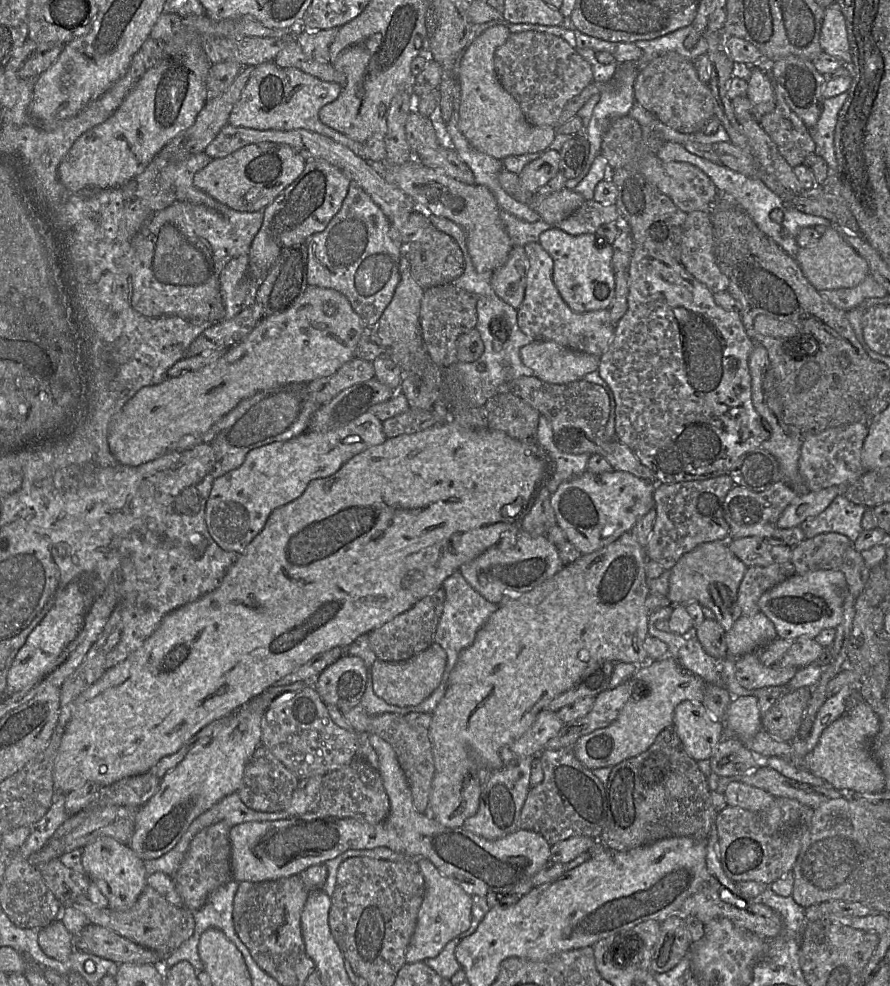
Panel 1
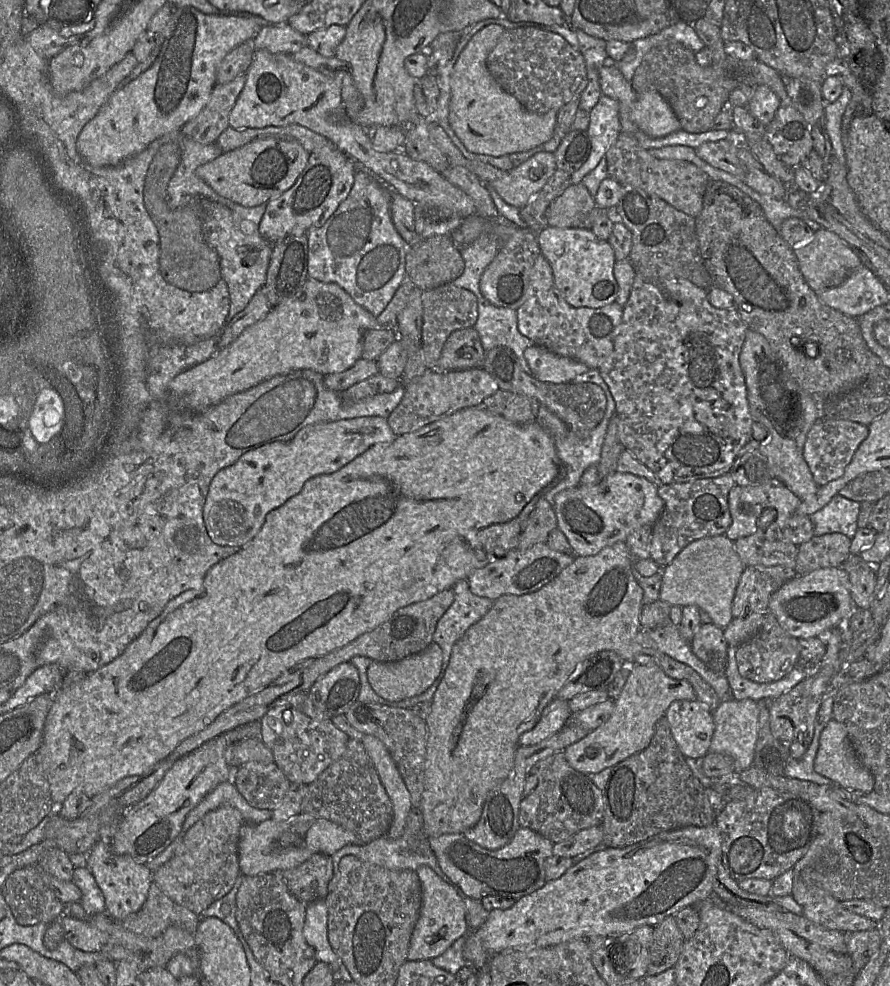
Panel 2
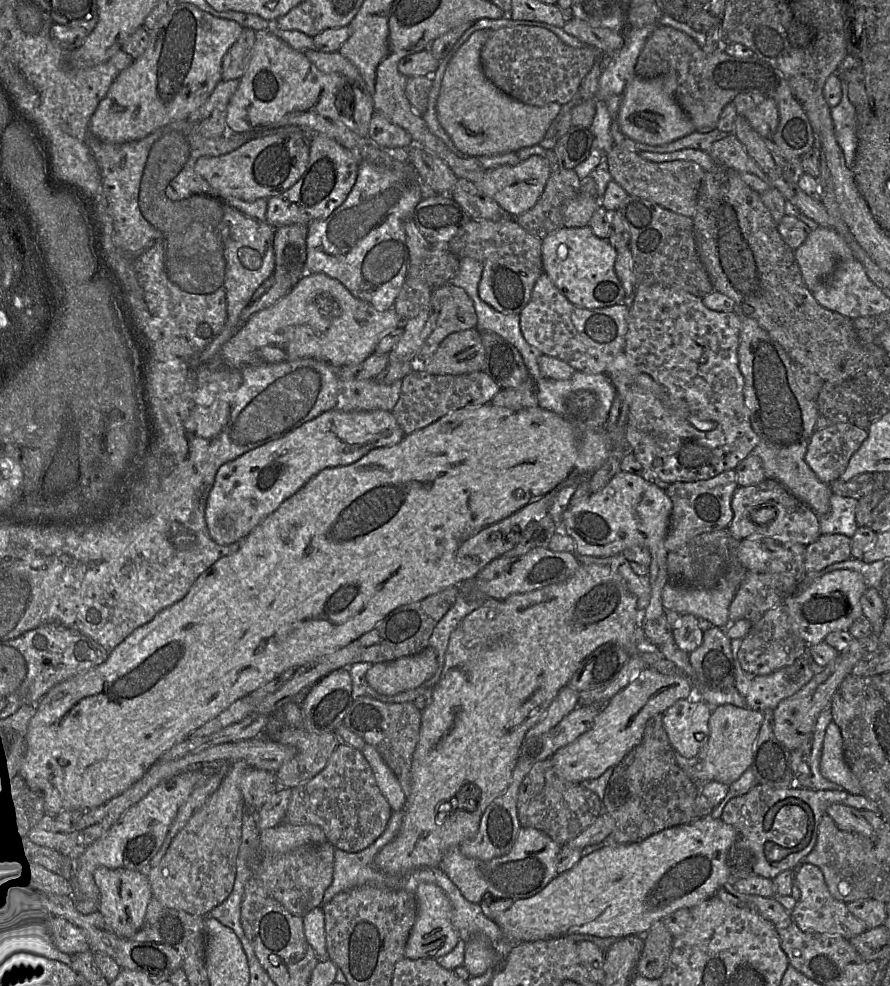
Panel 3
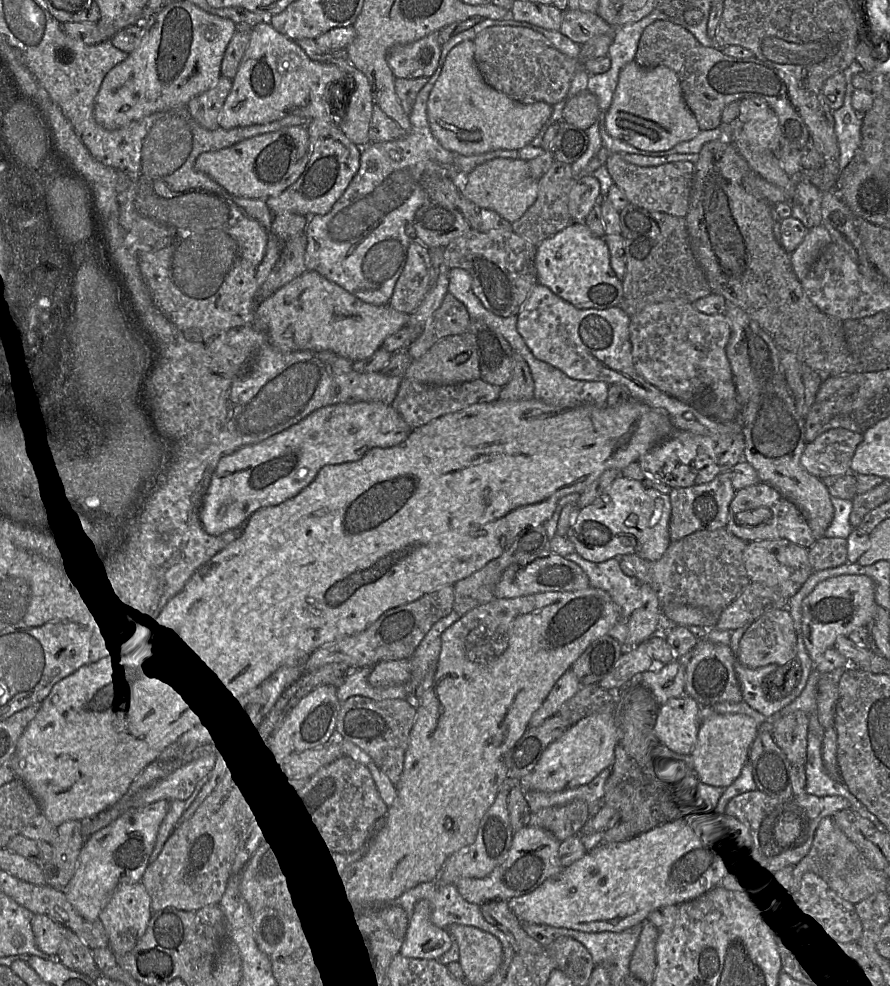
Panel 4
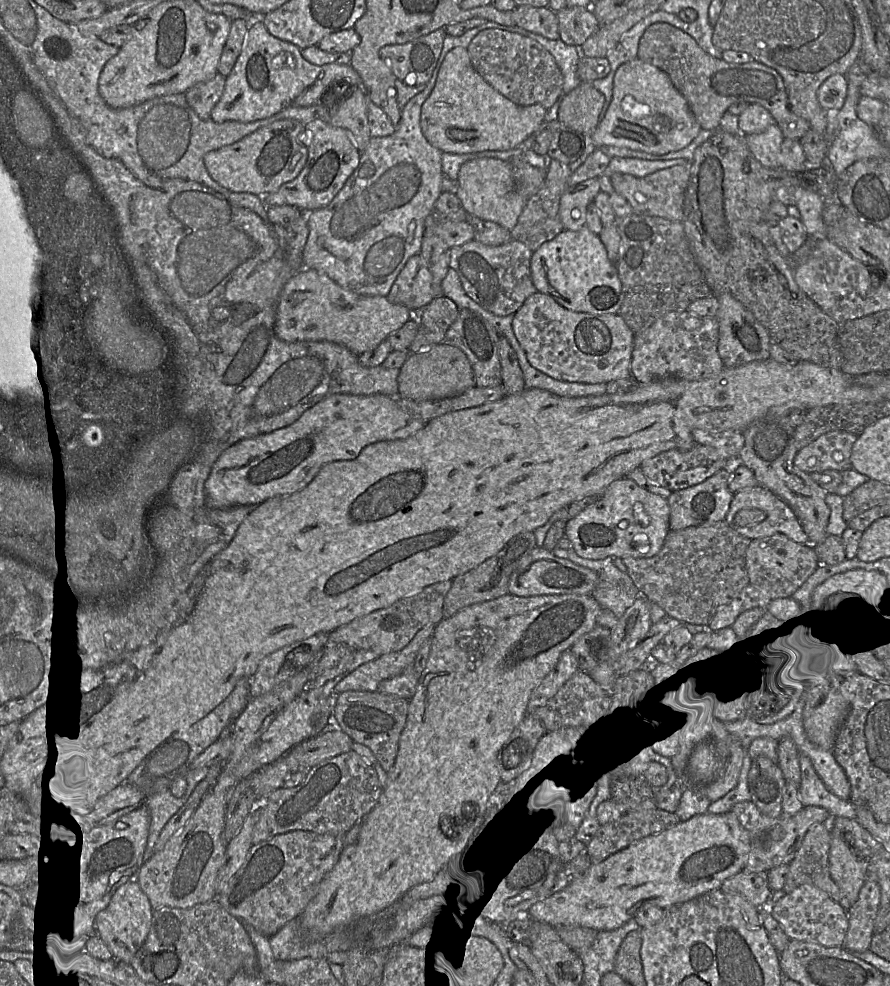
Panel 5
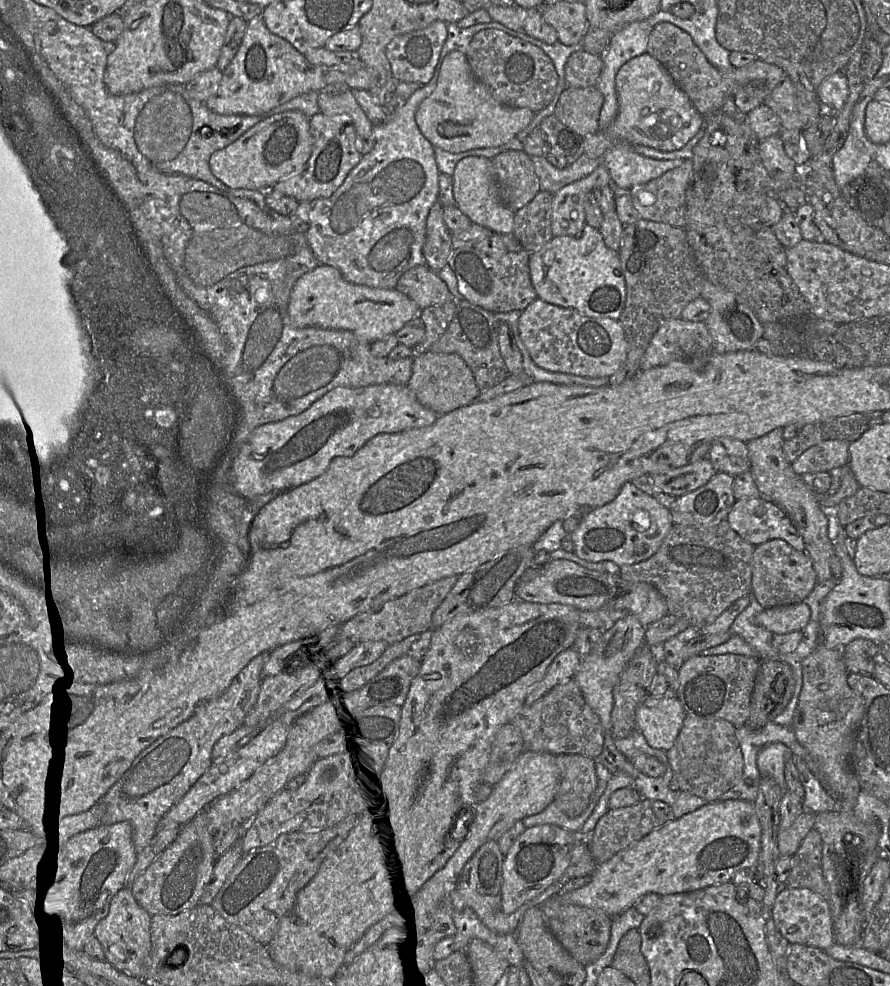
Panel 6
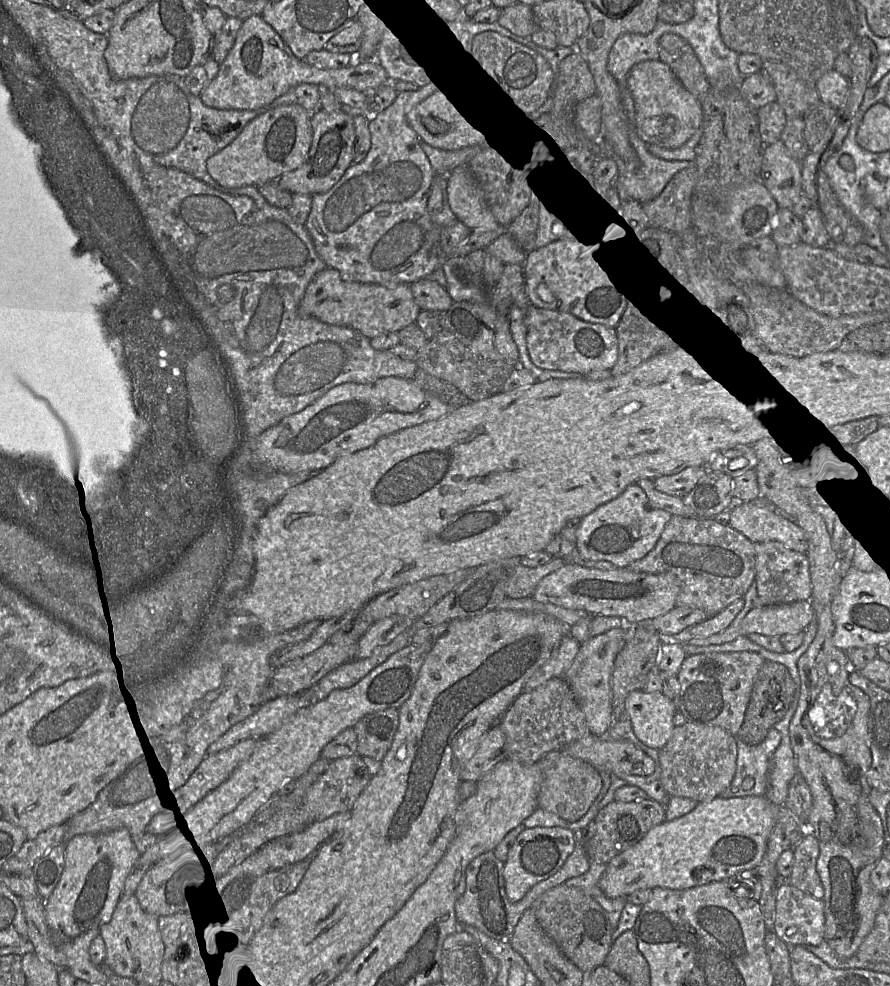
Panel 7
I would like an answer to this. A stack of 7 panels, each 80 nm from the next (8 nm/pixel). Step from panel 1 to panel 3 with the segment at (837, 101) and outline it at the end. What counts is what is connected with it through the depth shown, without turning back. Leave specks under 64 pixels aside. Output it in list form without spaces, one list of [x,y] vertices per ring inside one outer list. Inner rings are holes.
[[[842,81],[842,96],[839,104],[831,108],[836,140],[843,151],[847,167],[852,168],[857,149],[856,107],[848,97],[848,83]]]

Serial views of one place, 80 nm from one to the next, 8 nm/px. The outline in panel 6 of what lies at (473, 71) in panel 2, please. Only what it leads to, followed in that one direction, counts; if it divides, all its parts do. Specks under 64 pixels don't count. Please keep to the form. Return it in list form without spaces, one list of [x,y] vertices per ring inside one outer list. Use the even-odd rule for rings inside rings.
[[[452,51],[444,58],[434,91],[423,100],[415,114],[422,135],[434,146],[450,153],[472,149],[498,147],[517,136],[533,119],[534,112],[528,108],[505,106],[497,102],[486,85],[472,73],[465,53]]]

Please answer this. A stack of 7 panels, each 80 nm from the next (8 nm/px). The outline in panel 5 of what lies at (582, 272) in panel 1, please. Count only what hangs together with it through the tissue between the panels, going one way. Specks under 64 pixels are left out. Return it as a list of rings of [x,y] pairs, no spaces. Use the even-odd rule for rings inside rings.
[[[583,226],[579,230],[563,229],[551,240],[533,251],[530,261],[532,282],[537,291],[553,297],[563,307],[592,314],[615,314],[619,312],[622,300],[622,285],[617,267],[609,258],[598,234]]]

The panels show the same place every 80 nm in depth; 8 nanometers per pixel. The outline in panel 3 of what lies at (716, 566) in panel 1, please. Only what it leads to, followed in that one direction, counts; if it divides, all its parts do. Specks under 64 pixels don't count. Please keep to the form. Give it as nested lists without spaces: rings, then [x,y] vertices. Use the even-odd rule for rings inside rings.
[[[668,581],[661,594],[662,606],[680,615],[691,614],[706,619],[713,626],[726,628],[729,622],[729,606],[737,589],[722,582],[714,589],[684,586]]]

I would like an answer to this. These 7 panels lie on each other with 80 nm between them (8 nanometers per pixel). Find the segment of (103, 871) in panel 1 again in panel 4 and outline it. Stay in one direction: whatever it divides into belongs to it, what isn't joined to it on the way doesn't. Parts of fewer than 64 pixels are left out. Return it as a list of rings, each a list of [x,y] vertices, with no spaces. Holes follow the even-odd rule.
[[[141,881],[121,883],[110,896],[99,914],[109,940],[109,947],[115,955],[131,951],[144,935],[152,916],[151,897]]]

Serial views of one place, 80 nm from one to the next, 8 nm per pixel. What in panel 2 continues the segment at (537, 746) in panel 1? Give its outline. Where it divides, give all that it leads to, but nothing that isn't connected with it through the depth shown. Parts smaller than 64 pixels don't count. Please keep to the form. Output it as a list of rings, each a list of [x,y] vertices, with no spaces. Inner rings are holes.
[[[554,698],[542,711],[537,724],[519,738],[519,746],[537,744],[558,733],[572,717],[567,700]]]

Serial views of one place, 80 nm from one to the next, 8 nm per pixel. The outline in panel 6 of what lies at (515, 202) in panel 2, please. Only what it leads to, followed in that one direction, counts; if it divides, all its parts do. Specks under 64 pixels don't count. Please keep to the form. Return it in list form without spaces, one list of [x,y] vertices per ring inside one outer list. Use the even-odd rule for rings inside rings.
[[[471,156],[460,160],[456,165],[452,181],[455,205],[473,224],[495,233],[512,235],[515,212],[501,199],[491,159]]]

